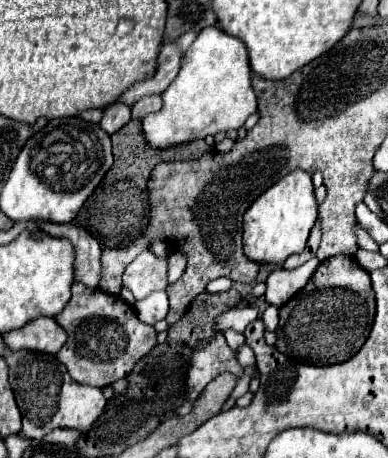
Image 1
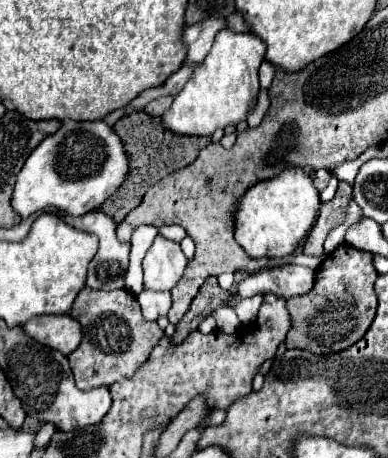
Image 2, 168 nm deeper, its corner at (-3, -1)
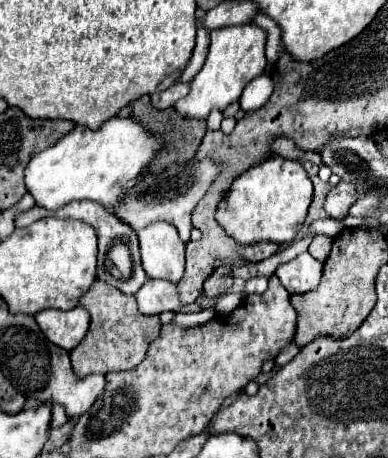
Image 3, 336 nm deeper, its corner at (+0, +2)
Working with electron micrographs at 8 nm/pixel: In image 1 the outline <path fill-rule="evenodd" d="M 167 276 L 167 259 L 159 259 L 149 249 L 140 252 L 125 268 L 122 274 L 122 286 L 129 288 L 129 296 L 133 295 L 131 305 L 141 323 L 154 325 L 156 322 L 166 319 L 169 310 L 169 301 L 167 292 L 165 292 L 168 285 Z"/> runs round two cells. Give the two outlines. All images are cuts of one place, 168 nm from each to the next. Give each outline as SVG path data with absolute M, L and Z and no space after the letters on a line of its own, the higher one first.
M143 250L128 264L122 274L122 286L129 288L133 301L158 290L166 290L168 281L167 259L161 260L151 250Z
M165 290L152 292L142 300L131 302L134 312L141 323L154 325L156 322L166 319L169 310L169 301Z

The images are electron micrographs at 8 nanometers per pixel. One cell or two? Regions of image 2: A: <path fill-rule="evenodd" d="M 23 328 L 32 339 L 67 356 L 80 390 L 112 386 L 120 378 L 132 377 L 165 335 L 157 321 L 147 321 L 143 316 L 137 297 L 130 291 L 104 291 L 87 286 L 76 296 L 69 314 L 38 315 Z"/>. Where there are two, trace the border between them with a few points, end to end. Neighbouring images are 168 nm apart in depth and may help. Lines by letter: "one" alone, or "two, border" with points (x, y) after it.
A: two, border (69, 313), (80, 323), (82, 336), (76, 348), (66, 355)

